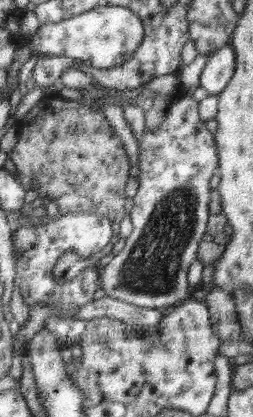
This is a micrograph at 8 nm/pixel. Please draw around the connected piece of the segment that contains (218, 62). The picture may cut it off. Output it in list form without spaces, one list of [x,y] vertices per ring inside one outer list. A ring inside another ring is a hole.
[[[231,37],[224,48],[216,50],[208,57],[208,61],[200,75],[200,87],[208,95],[220,95],[228,85],[236,66],[236,52],[232,48]]]

